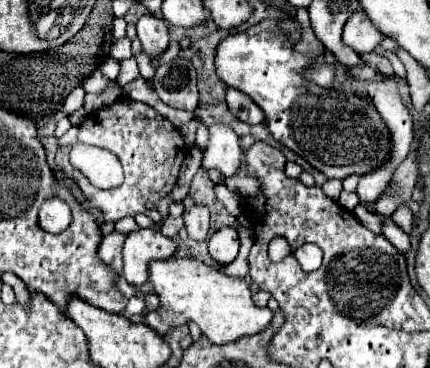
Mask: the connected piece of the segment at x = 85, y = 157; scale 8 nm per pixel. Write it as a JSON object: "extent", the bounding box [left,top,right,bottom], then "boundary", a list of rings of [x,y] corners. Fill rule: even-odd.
{"extent":[58,125,124,189],"boundary":[[[73,125],[67,133],[58,140],[59,147],[72,145],[70,163],[80,169],[92,185],[100,189],[112,189],[122,185],[124,173],[118,157],[106,149],[82,145],[77,139],[79,125]]]}

